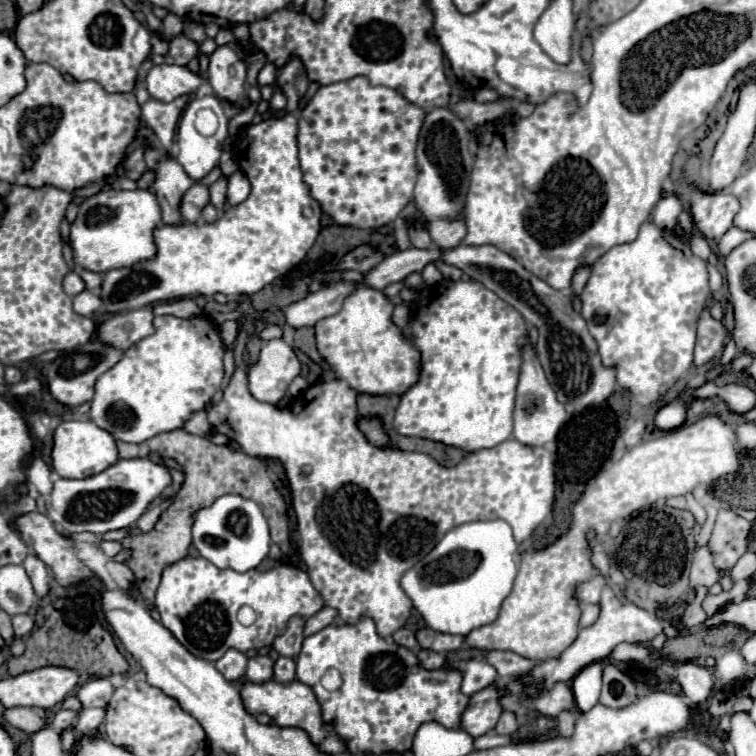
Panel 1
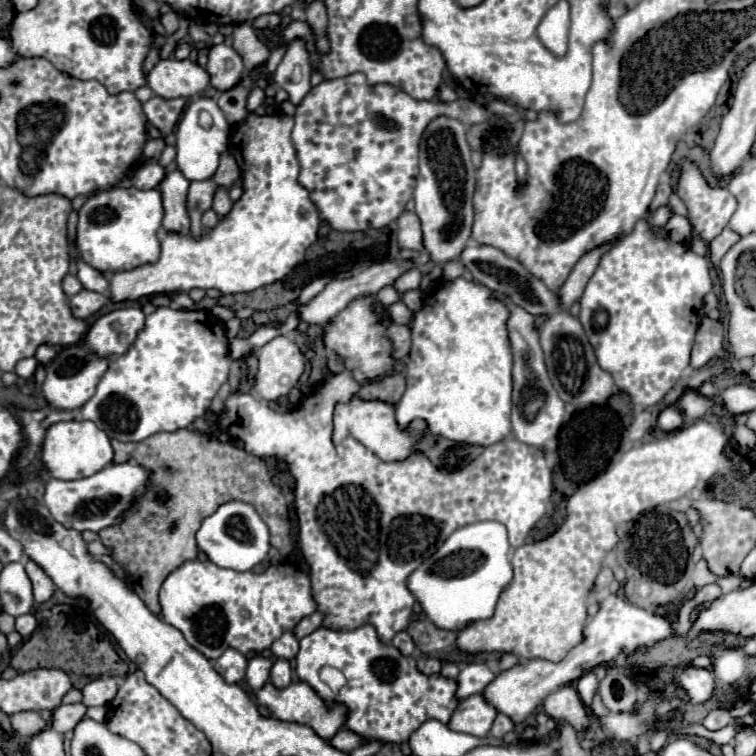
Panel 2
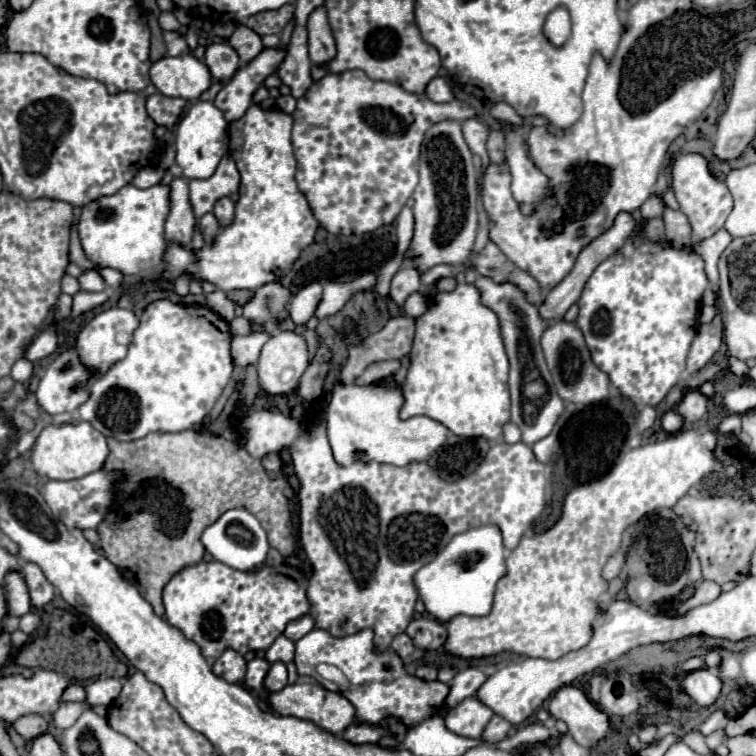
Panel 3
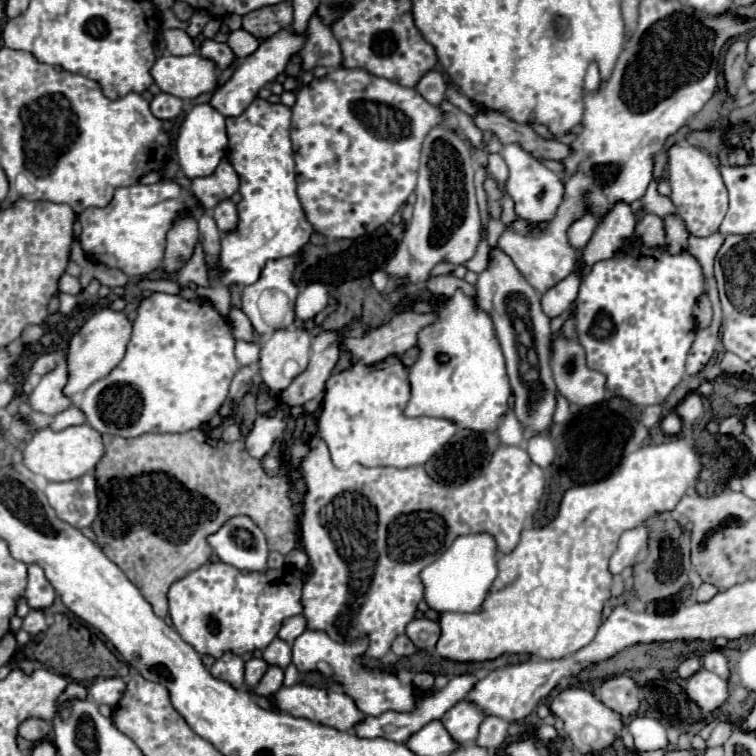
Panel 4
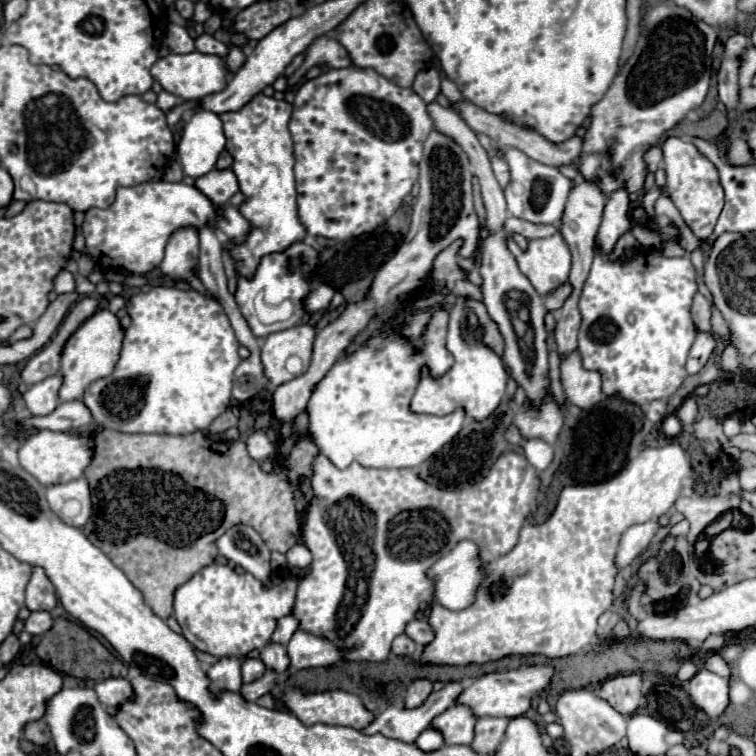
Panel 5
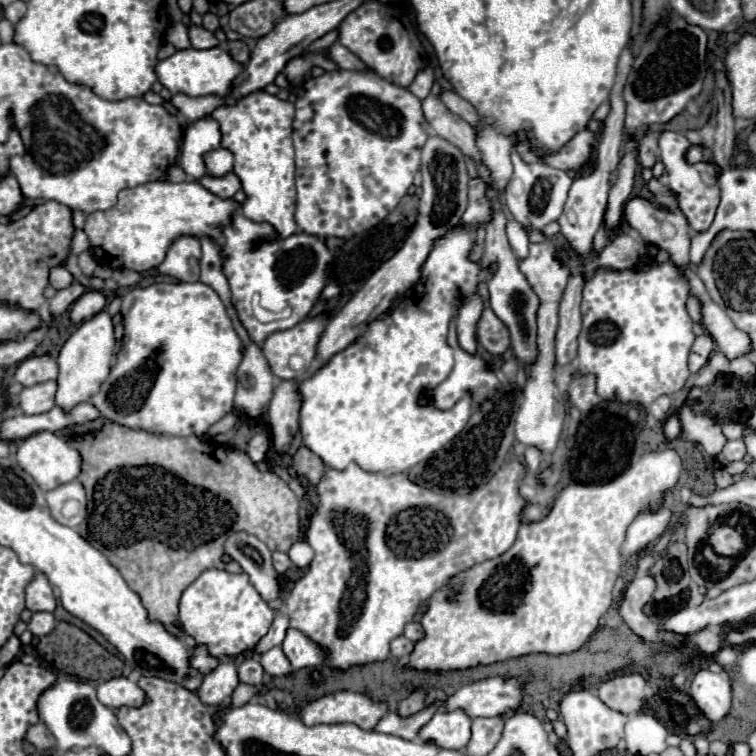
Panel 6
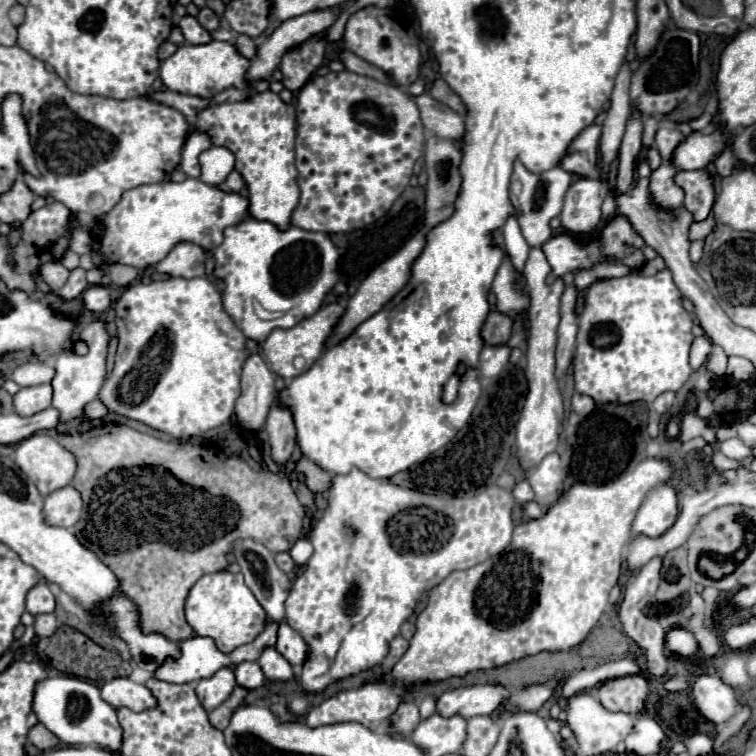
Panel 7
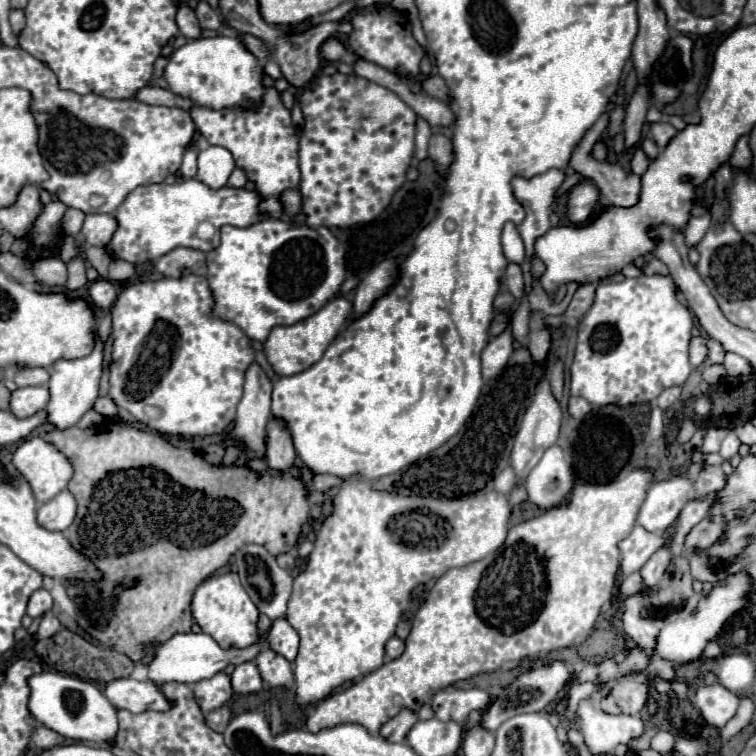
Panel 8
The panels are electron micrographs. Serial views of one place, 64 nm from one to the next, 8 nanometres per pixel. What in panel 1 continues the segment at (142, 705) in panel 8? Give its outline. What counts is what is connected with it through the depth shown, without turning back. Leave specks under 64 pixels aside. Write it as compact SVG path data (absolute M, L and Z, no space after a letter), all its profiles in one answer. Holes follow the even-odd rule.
M96 678L86 682L80 690L78 690L78 698L82 702L82 708L104 708L110 698L112 698L114 686L110 684L108 678Z

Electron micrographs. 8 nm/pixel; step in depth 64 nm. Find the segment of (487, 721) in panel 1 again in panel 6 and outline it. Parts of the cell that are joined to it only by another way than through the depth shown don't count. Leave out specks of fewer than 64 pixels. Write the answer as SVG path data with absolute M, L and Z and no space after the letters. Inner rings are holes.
M436 712L418 732L424 742L434 742L438 748L464 750L470 740L470 718L460 712Z

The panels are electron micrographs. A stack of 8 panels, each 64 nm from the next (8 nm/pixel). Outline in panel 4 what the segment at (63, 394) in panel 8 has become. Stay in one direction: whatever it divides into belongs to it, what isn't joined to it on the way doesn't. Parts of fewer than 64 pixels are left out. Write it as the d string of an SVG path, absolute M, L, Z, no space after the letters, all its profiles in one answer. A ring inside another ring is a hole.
M102 308L94 312L68 342L66 348L68 384L62 390L64 396L70 398L76 392L84 392L92 382L108 376L112 368L124 358L124 348L128 344L130 332L132 332L132 324L122 312L114 312L112 308Z

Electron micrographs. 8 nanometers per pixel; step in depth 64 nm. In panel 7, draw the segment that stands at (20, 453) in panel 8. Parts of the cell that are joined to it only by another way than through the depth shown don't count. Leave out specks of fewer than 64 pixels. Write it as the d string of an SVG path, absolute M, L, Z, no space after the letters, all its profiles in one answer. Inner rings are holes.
M34 434L16 446L14 460L18 468L36 484L42 498L68 486L76 472L76 458L60 448L48 434Z

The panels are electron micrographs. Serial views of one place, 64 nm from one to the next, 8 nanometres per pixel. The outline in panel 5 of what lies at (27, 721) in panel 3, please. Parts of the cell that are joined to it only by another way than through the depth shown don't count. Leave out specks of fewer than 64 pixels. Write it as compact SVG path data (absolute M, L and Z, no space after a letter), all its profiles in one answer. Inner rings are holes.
M36 720L36 722L30 722L26 728L24 728L24 738L30 740L34 746L38 748L44 748L52 736L50 736L50 728L44 720Z

